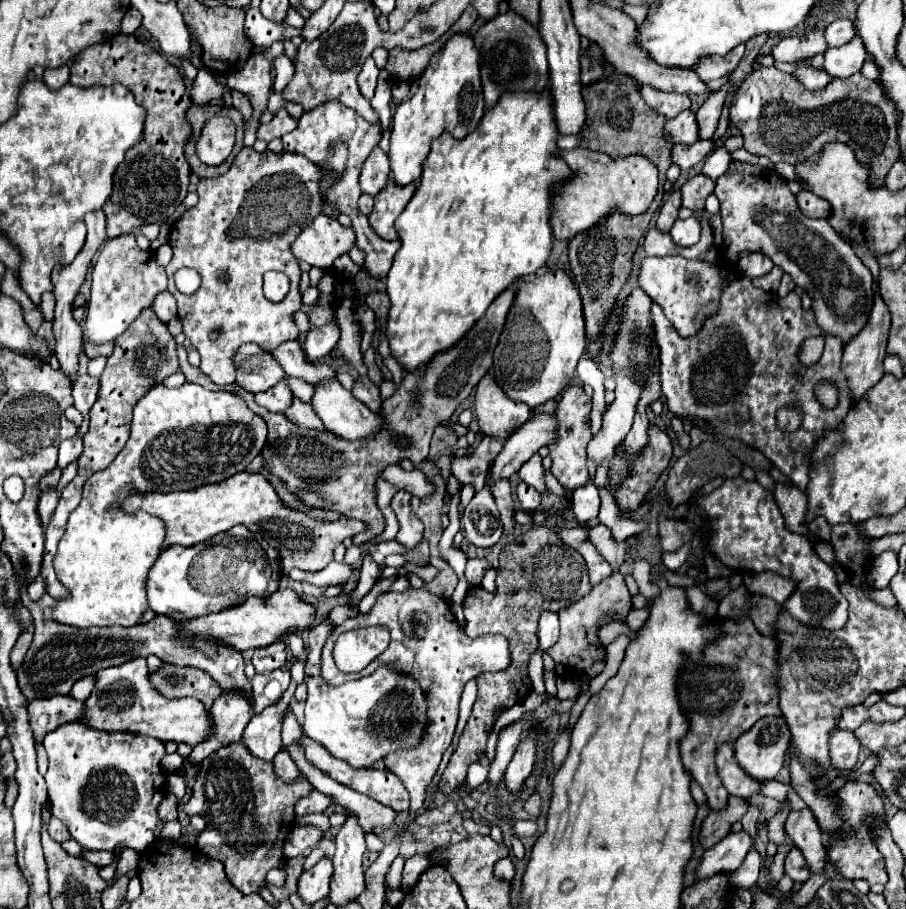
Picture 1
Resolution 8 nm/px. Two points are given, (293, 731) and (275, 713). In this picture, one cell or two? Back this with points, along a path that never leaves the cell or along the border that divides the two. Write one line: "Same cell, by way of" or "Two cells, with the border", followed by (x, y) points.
Two cells, with the border (283, 745), (281, 733), (283, 732), (284, 720), (287, 718), (287, 713), (289, 711)

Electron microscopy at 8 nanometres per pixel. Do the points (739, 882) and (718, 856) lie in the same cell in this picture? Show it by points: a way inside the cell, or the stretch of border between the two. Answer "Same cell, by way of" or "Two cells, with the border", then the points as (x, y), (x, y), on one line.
Two cells, with the border (731, 872), (740, 868), (748, 852), (755, 846)

